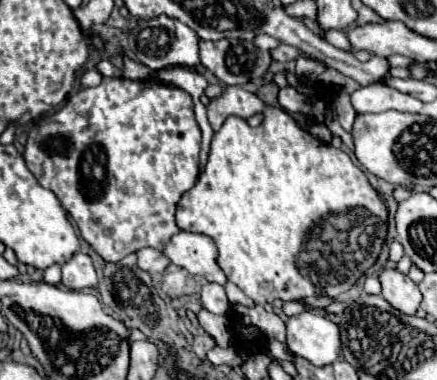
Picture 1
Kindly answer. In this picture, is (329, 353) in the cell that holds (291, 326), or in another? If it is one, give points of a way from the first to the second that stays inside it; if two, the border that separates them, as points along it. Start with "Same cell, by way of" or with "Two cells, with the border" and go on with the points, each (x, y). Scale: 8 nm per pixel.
Same cell, by way of (308, 344)

